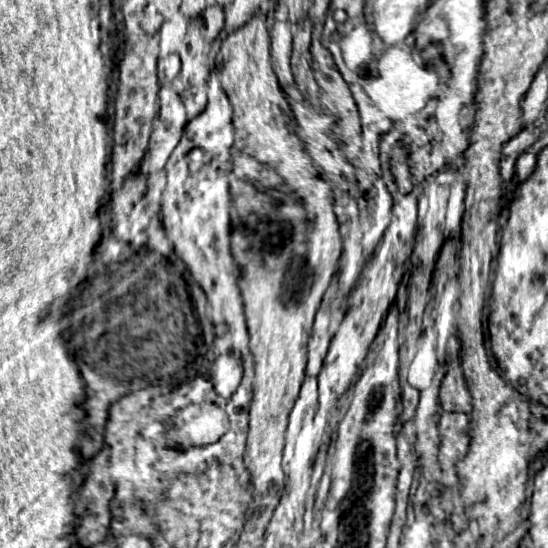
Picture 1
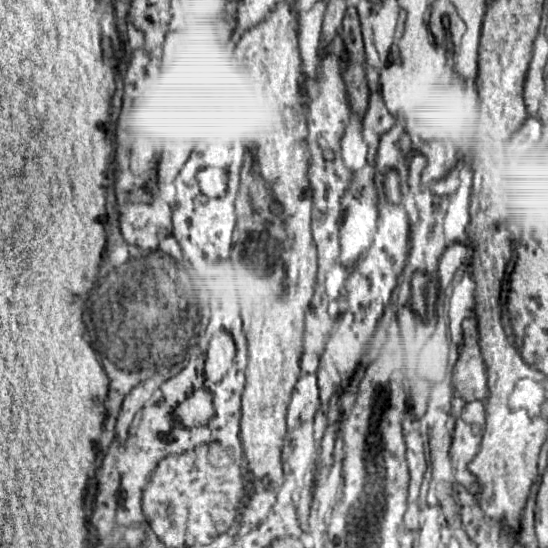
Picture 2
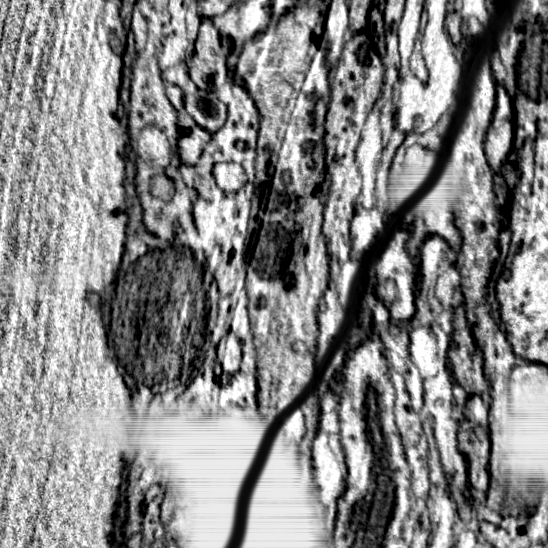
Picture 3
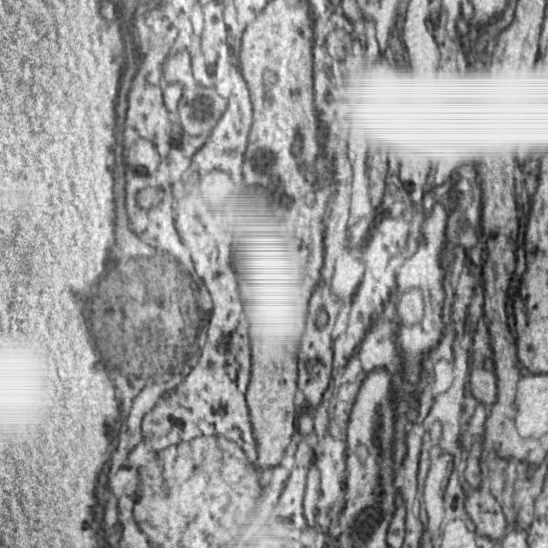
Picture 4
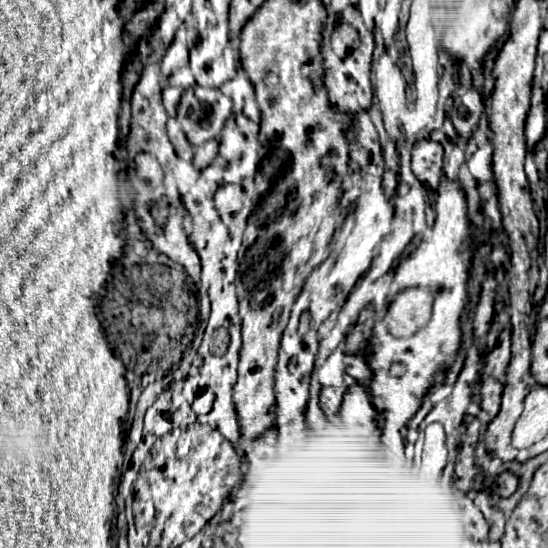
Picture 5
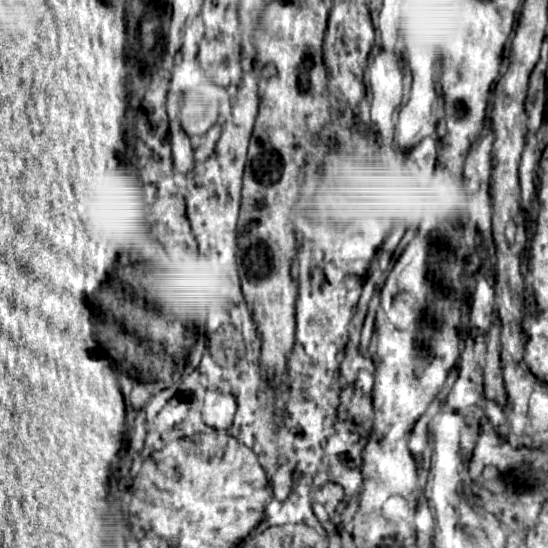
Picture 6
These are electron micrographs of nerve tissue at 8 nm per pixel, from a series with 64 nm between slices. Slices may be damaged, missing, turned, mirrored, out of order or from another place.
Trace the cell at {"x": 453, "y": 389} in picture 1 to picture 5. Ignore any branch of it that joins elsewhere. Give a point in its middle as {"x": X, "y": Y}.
{"x": 493, "y": 373}

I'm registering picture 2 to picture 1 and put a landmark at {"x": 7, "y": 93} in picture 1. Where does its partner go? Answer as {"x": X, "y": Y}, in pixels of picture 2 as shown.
{"x": 4, "y": 100}

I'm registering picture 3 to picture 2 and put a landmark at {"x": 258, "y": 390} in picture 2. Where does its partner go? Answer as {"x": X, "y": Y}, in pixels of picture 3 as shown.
{"x": 271, "y": 392}

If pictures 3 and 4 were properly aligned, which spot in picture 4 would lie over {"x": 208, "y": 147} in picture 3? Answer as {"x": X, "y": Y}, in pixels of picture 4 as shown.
{"x": 196, "y": 152}

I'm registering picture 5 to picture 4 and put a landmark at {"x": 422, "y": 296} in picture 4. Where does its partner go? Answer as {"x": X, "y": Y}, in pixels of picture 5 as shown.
{"x": 429, "y": 300}

